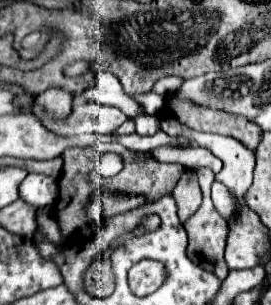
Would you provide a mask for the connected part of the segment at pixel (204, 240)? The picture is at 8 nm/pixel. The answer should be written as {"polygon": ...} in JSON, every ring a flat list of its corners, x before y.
{"polygon":[[203,167,197,171,199,185,203,191,203,203,199,211,185,223,185,231,189,235,189,257,199,259,201,267,211,269,219,279,227,277,227,265,223,261,223,251,227,243,229,225,211,203,211,183,213,171]]}

